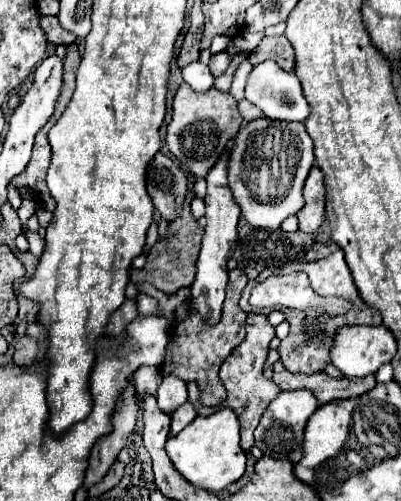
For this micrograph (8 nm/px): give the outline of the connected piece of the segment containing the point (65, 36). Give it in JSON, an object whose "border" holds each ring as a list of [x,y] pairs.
{"border":[[[40,17],[40,25],[42,25],[42,31],[44,31],[48,43],[54,43],[54,45],[70,45],[70,43],[76,41],[72,37],[72,33],[68,33],[66,29],[60,27],[60,23],[58,23],[56,17]]]}

